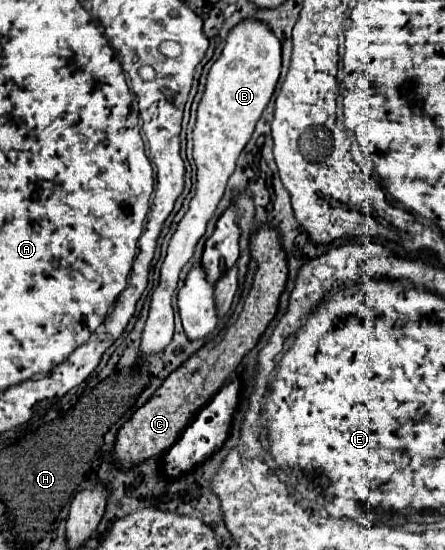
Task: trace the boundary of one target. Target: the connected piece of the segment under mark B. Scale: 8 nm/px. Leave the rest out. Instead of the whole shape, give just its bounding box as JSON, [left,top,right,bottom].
[139,21,281,363]

